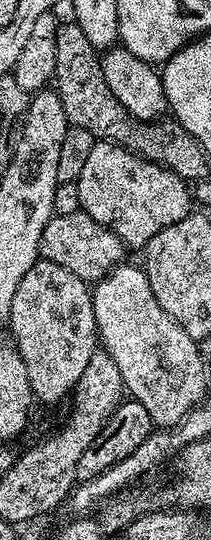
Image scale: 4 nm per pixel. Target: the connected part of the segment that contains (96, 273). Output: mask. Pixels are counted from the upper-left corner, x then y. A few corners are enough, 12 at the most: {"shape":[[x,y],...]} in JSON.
{"shape":[[81,209],[51,216],[40,256],[98,281],[125,245]]}

